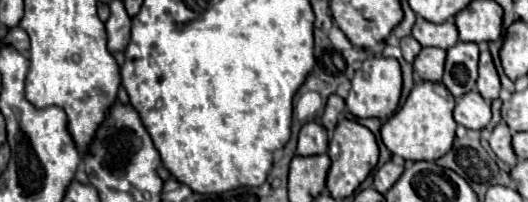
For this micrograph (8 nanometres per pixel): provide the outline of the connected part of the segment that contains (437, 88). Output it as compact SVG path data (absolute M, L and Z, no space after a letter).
M420 81L410 91L406 103L382 125L382 143L398 157L406 161L436 161L450 151L456 131L452 117L454 97L441 82Z

